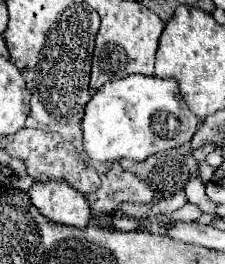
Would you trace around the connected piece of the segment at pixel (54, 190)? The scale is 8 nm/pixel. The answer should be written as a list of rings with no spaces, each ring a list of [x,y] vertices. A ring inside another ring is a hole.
[[[36,181],[28,191],[32,203],[48,217],[64,225],[86,227],[90,219],[90,207],[82,193],[78,193],[68,181]]]

